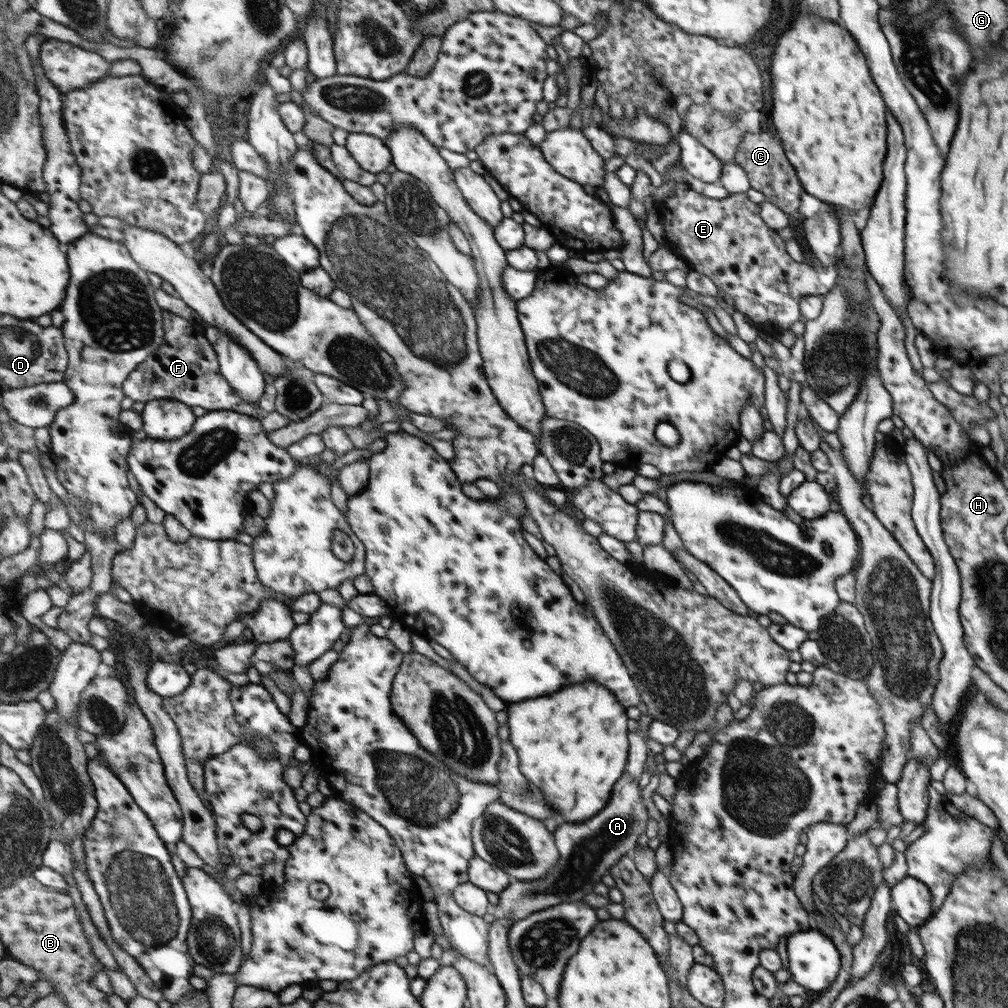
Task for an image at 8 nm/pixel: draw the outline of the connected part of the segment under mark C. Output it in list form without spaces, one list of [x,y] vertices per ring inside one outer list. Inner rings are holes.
[[[763,128],[757,133],[745,132],[733,162],[745,171],[753,190],[761,192],[767,201],[777,205],[787,215],[795,214],[799,206],[799,194],[803,191],[802,186],[784,155],[780,141],[773,137],[773,133]]]

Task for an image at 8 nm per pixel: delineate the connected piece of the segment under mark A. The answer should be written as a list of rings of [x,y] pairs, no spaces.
[[[623,774],[615,784],[613,784],[612,792],[610,793],[610,798],[608,799],[608,803],[605,804],[605,808],[601,809],[601,812],[598,812],[597,815],[592,816],[592,818],[589,818],[587,820],[583,820],[583,823],[569,823],[569,824],[561,824],[561,828],[556,831],[554,834],[554,837],[556,838],[556,845],[558,846],[560,853],[561,853],[561,860],[560,864],[556,866],[552,872],[553,876],[549,876],[549,874],[542,878],[541,880],[513,880],[512,883],[505,889],[503,889],[503,892],[501,892],[501,895],[498,896],[499,903],[495,907],[491,907],[491,912],[495,918],[494,921],[497,919],[513,919],[515,922],[523,920],[524,918],[527,918],[528,916],[531,916],[533,913],[539,913],[540,911],[546,910],[547,908],[550,908],[551,906],[557,906],[559,904],[562,904],[563,902],[567,903],[569,900],[581,900],[583,897],[585,897],[587,894],[590,894],[596,889],[596,885],[600,883],[600,878],[603,876],[603,874],[606,874],[608,870],[612,867],[612,864],[615,864],[619,858],[621,858],[623,855],[630,854],[637,844],[637,839],[639,836],[641,836],[643,833],[645,833],[645,825],[647,824],[647,820],[649,820],[649,816],[647,815],[647,810],[645,807],[643,807],[643,804],[641,804],[641,798],[639,798],[639,786],[637,786],[637,780],[633,780],[629,774]]]

